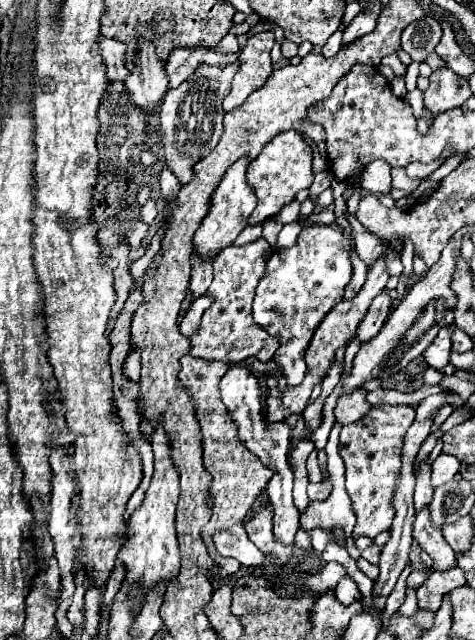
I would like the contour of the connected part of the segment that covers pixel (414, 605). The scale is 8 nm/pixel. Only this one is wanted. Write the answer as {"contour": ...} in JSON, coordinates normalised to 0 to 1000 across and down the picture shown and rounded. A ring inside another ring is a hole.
{"contour":[[[857,917],[855,938],[840,950],[838,956],[853,963],[865,963],[872,961],[880,955],[880,952],[882,948],[876,933],[876,923],[867,919]]]}

